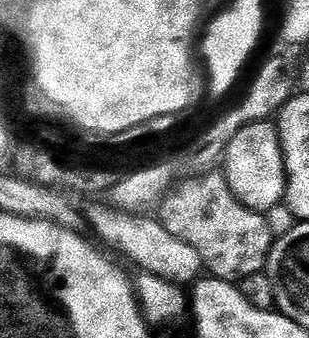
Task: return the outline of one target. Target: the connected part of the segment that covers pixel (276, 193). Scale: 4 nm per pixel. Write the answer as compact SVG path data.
M270 121L250 122L247 126L242 126L227 141L223 156L222 173L233 196L237 196L241 204L250 210L266 212L282 203L283 193L287 191L287 173L283 163L283 149L279 143L279 131Z

